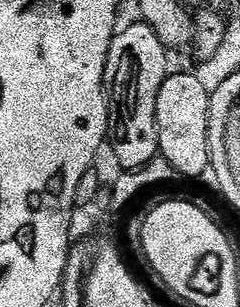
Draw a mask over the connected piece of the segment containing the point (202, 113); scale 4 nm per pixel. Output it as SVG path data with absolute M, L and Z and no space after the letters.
M170 72L159 91L155 107L159 153L178 174L201 177L210 168L209 159L209 92L199 83L196 72Z

